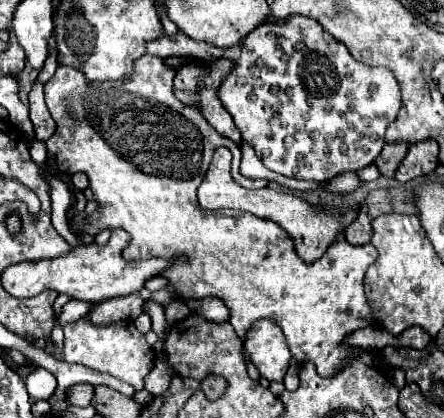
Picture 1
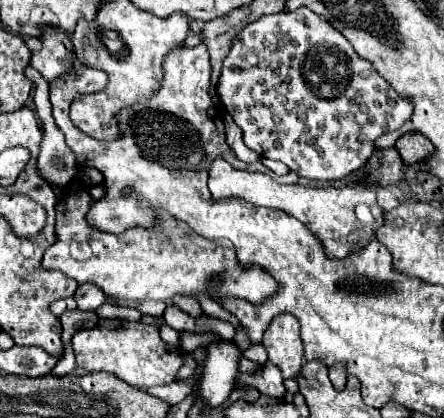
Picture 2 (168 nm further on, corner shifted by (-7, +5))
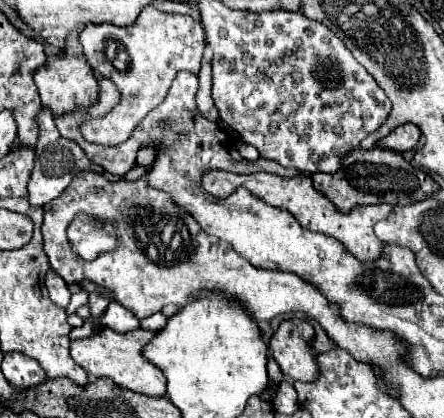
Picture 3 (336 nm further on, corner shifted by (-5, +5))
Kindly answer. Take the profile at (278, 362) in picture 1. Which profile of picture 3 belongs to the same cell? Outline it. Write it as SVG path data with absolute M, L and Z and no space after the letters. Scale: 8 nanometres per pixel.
M282 320L280 328L272 334L268 348L272 358L278 362L280 372L288 380L312 382L318 378L318 366L314 354L308 350L308 340L314 336L314 328L300 320Z

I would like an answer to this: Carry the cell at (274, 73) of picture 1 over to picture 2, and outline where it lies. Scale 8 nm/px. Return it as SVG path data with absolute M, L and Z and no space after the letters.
M298 8L294 12L280 12L280 14L270 14L270 16L260 16L258 20L246 24L232 40L232 48L228 52L228 56L222 62L222 72L220 72L220 82L216 88L224 108L228 110L228 114L234 118L234 122L242 128L244 134L244 142L248 148L252 148L254 152L258 152L264 158L270 160L280 160L284 162L292 172L296 172L302 178L314 178L314 180L336 180L336 178L344 178L350 172L354 172L356 168L360 168L370 154L374 152L374 140L386 132L392 132L396 128L400 128L408 116L412 114L412 104L406 98L400 98L396 94L396 90L392 90L392 86L388 86L388 82L384 82L384 78L380 78L380 74L376 74L376 70L372 68L370 62L364 62L354 50L352 46L348 46L348 40L338 32L332 30L332 26L328 26L328 22L324 18L320 18L318 14L314 14L308 8Z

